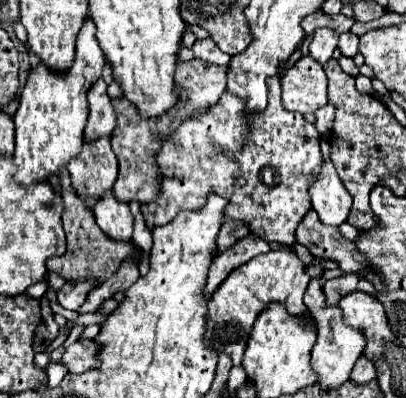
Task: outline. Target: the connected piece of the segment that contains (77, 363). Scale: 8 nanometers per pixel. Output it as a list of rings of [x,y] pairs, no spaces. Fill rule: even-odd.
[[[77,340],[65,348],[61,362],[67,366],[69,374],[83,374],[91,368],[99,368],[99,344],[95,340]]]

